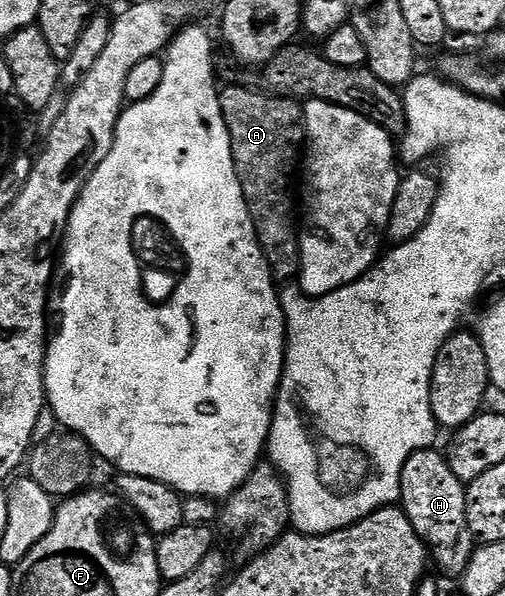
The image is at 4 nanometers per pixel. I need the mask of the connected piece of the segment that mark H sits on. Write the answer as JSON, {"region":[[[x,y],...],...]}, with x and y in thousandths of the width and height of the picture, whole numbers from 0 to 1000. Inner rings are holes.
{"region":[[[853,750],[824,757],[800,777],[792,804],[792,852],[816,878],[824,898],[842,911],[850,933],[899,971],[913,970],[939,930],[943,909],[927,884],[923,862],[923,814],[887,784],[881,758]]]}

